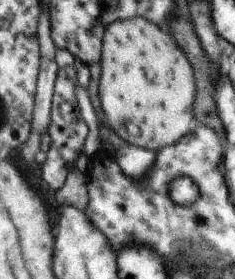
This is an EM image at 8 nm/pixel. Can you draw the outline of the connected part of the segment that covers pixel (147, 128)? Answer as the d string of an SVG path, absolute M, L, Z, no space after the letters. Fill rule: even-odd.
M132 17L114 21L106 29L104 42L104 56L100 62L104 68L102 74L102 86L99 85L99 94L102 94L101 104L104 104L106 116L116 132L126 130L126 122L140 122L140 138L138 142L128 140L130 144L138 144L138 147L148 150L158 150L166 144L180 141L190 130L192 120L192 100L196 100L196 78L192 78L193 67L188 64L180 48L174 44L174 39L167 29L155 25L148 19Z

